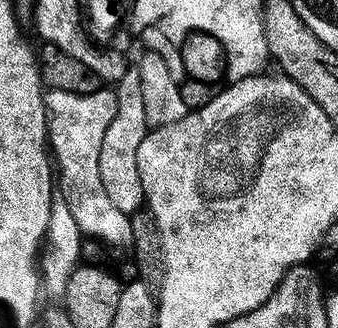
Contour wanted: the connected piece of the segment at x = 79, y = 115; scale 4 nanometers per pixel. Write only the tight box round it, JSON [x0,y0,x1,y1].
[43,87,133,246]

